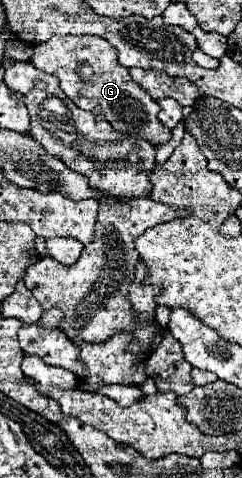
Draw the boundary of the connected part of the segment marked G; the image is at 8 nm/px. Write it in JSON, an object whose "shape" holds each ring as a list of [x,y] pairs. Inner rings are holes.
{"shape":[[[66,35],[66,37],[52,37],[46,43],[38,43],[34,47],[32,63],[60,79],[60,89],[72,99],[80,109],[92,111],[96,115],[104,115],[114,129],[120,129],[126,135],[142,137],[152,145],[162,145],[170,141],[170,131],[164,129],[158,121],[158,103],[130,79],[126,67],[118,63],[118,53],[114,51],[108,41],[94,35]],[[80,65],[90,65],[94,75],[90,81],[80,77]]]}

